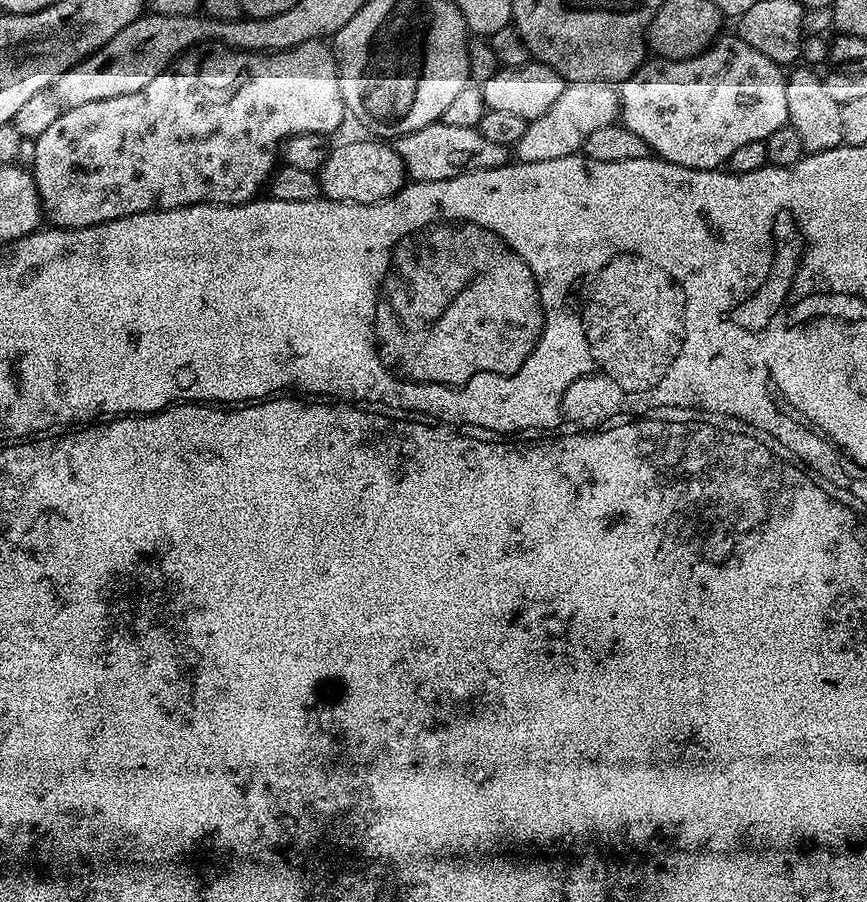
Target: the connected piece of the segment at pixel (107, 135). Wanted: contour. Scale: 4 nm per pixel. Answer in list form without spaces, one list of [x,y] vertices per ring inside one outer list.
[[[311,40],[284,52],[257,54],[242,52],[227,46],[216,46],[213,52],[189,50],[179,57],[172,66],[158,78],[154,78],[142,90],[118,98],[106,98],[102,102],[86,102],[86,106],[64,108],[58,118],[41,136],[35,137],[34,158],[30,171],[40,195],[40,211],[43,219],[53,228],[89,228],[95,224],[105,224],[118,218],[126,218],[143,212],[165,212],[171,208],[189,208],[195,204],[249,204],[265,191],[278,167],[278,153],[289,137],[302,134],[325,135],[346,120],[346,109],[340,75],[336,73],[336,58],[331,47],[319,40]]]

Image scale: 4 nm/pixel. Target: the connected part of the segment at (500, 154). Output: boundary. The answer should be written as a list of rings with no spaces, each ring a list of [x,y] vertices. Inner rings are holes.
[[[443,122],[422,126],[422,130],[396,137],[394,147],[402,158],[405,173],[413,181],[438,182],[474,170],[497,168],[510,160],[510,150],[506,146],[498,146],[495,142],[482,138],[479,128],[446,126]]]

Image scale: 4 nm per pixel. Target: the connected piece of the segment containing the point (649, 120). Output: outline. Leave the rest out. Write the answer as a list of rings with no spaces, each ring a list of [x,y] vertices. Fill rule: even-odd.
[[[721,35],[704,51],[685,60],[648,58],[630,78],[619,81],[620,119],[626,130],[638,134],[659,159],[698,170],[727,165],[730,154],[746,142],[768,140],[774,130],[788,123],[786,72],[781,65],[754,50],[739,35]]]

